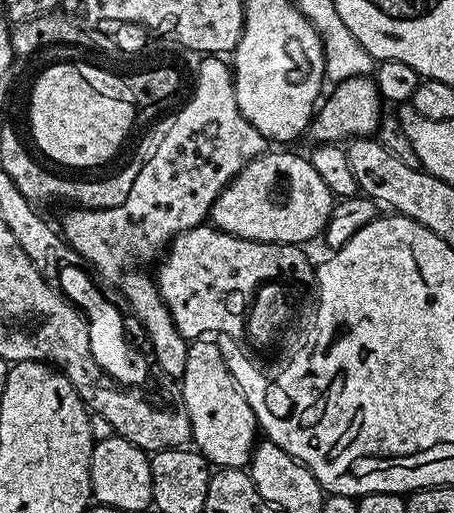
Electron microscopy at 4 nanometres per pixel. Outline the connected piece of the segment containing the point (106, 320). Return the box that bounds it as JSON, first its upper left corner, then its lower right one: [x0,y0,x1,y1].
[55,249,152,389]

